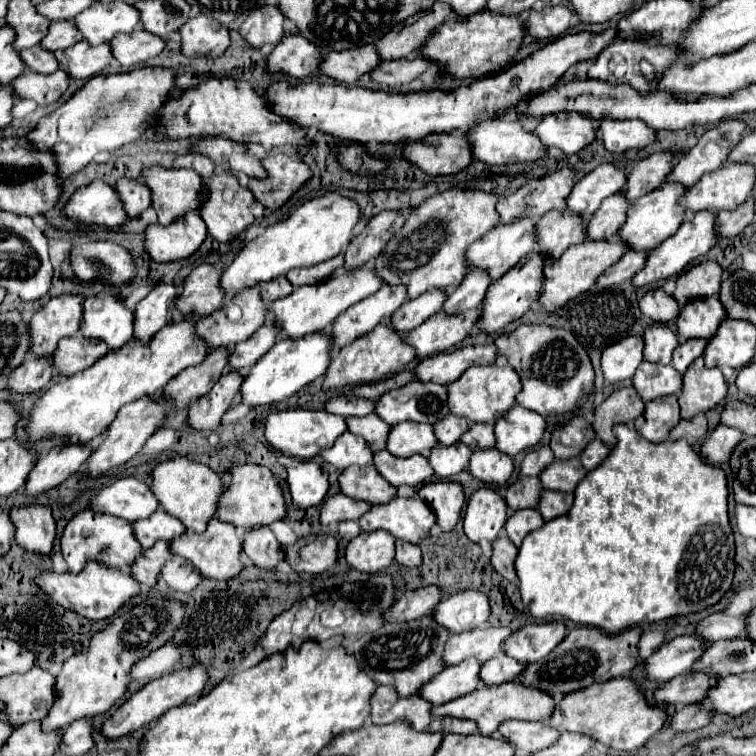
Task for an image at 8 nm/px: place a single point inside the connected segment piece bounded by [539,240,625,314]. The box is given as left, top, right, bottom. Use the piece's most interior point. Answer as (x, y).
(575, 272)

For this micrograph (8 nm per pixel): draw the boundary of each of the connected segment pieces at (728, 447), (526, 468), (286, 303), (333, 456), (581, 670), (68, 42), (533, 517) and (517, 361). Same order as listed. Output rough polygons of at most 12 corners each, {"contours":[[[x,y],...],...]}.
{"contours":[[[717,426],[703,442],[709,464],[729,462],[743,440],[737,428]],[[549,446],[527,452],[521,476],[539,476],[553,462]],[[371,264],[337,270],[267,306],[281,336],[327,330],[377,292]],[[345,432],[321,456],[339,470],[371,466],[365,438]],[[577,626],[527,664],[549,696],[619,678],[639,660],[639,628]],[[51,22],[39,42],[45,50],[65,50],[81,40],[71,22]],[[517,510],[505,532],[515,546],[543,526],[539,510]],[[543,324],[497,336],[521,376],[517,404],[569,414],[593,394],[575,336]]]}

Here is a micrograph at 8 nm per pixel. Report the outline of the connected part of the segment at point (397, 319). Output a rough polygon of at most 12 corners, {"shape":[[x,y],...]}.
{"shape":[[427,292],[401,304],[389,318],[403,334],[441,308],[441,292]]}

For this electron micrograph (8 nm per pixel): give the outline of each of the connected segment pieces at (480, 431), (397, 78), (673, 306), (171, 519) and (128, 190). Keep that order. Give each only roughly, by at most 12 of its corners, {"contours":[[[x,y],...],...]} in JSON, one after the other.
{"contours":[[[473,424],[461,440],[473,450],[495,448],[493,424]],[[421,56],[379,64],[369,78],[401,86],[431,68]],[[661,288],[649,290],[639,308],[657,324],[679,316],[679,304]],[[165,510],[133,524],[143,548],[175,540],[187,528]],[[121,178],[115,190],[131,218],[151,206],[151,190],[141,180]]]}

